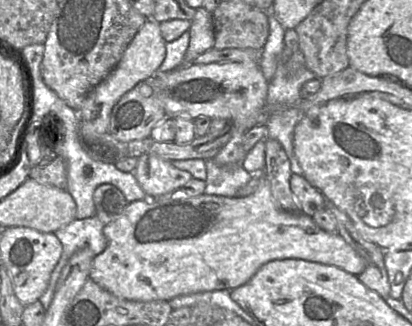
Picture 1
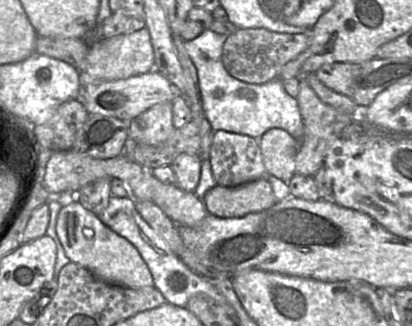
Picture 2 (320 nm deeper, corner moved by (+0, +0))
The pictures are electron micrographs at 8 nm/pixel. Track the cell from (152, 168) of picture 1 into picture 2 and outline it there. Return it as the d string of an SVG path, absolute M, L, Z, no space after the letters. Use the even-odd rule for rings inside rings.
M172 102L156 104L129 121L129 137L138 144L159 145L174 130Z

